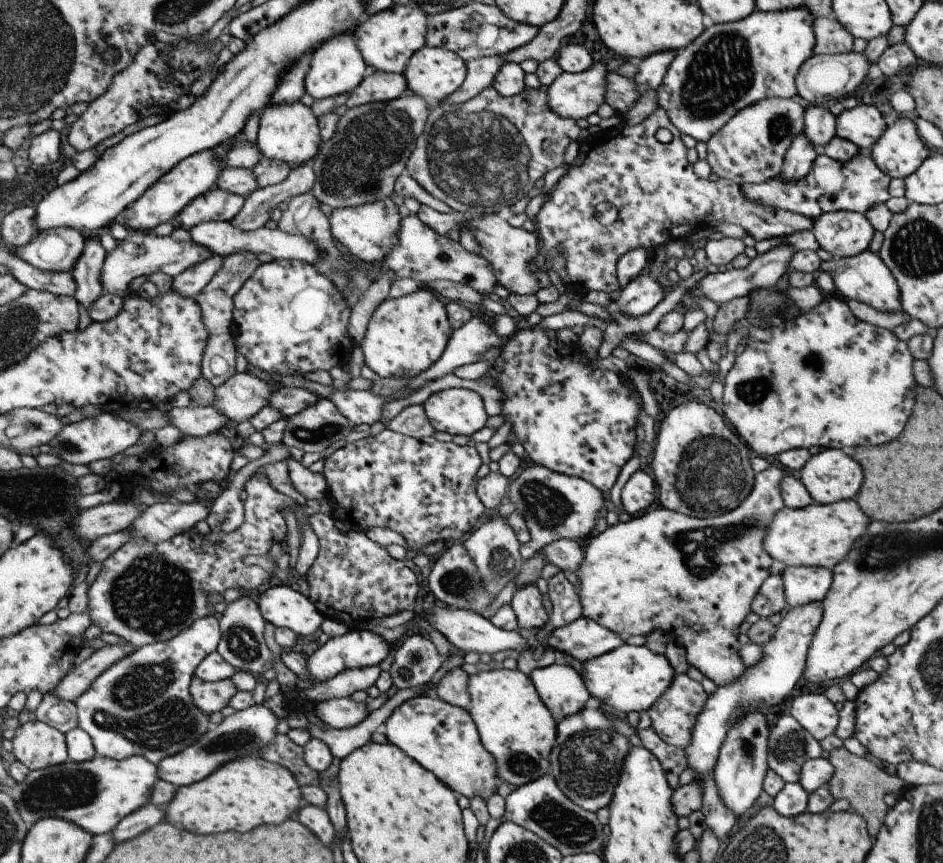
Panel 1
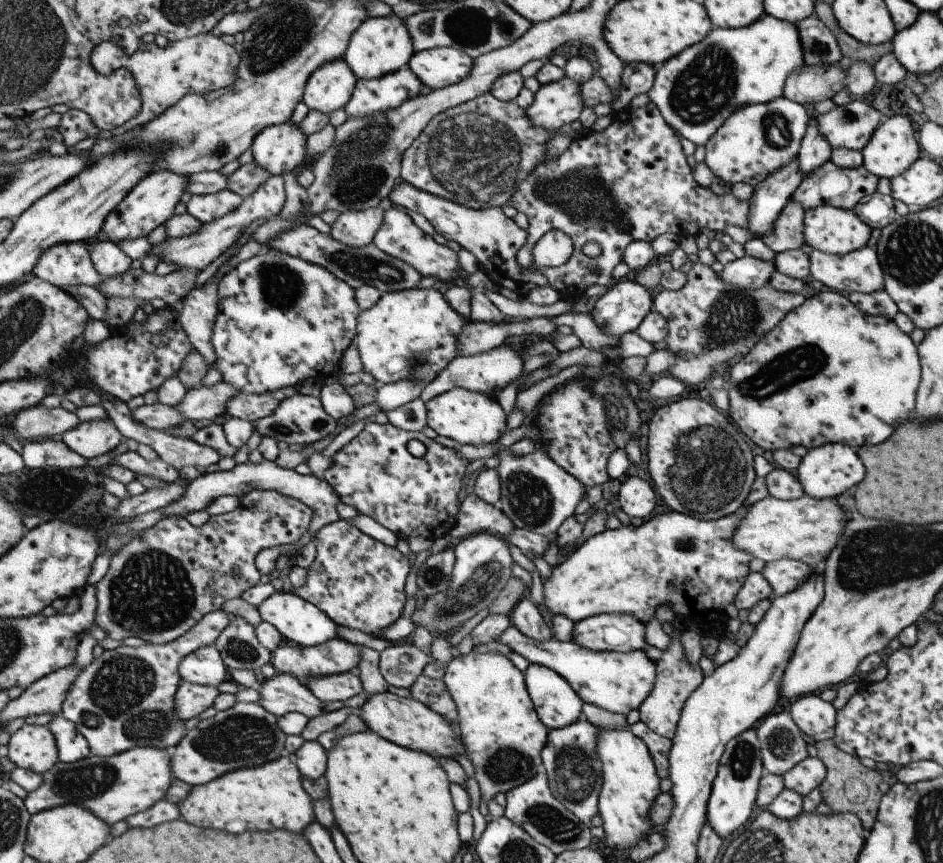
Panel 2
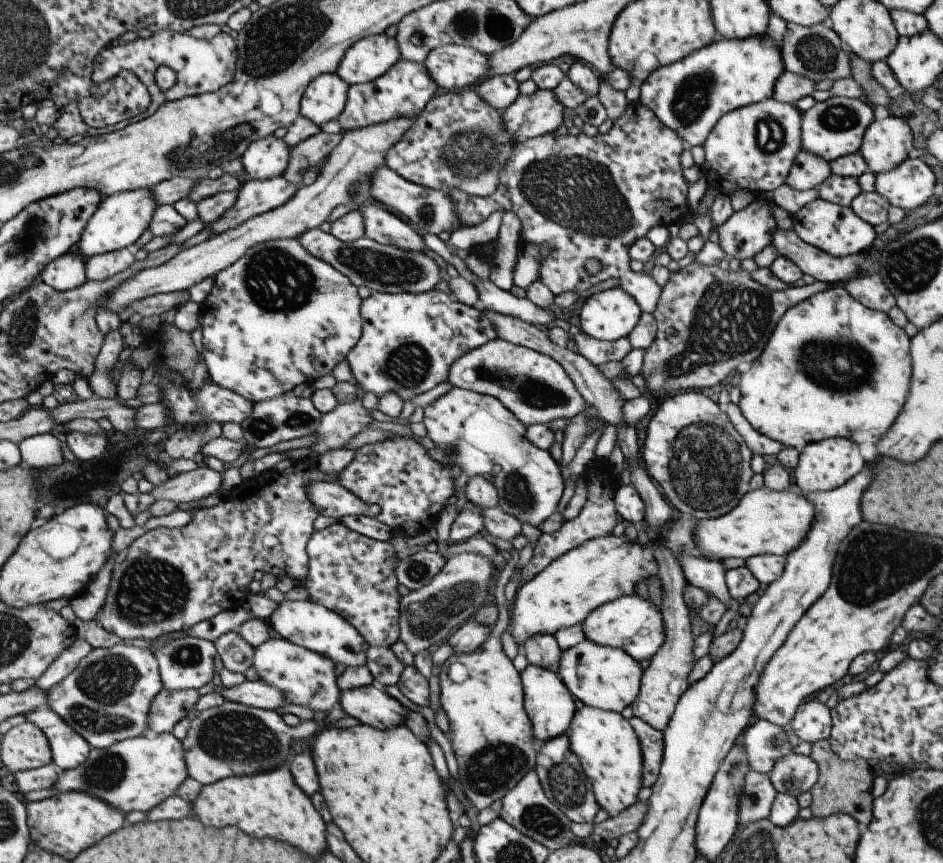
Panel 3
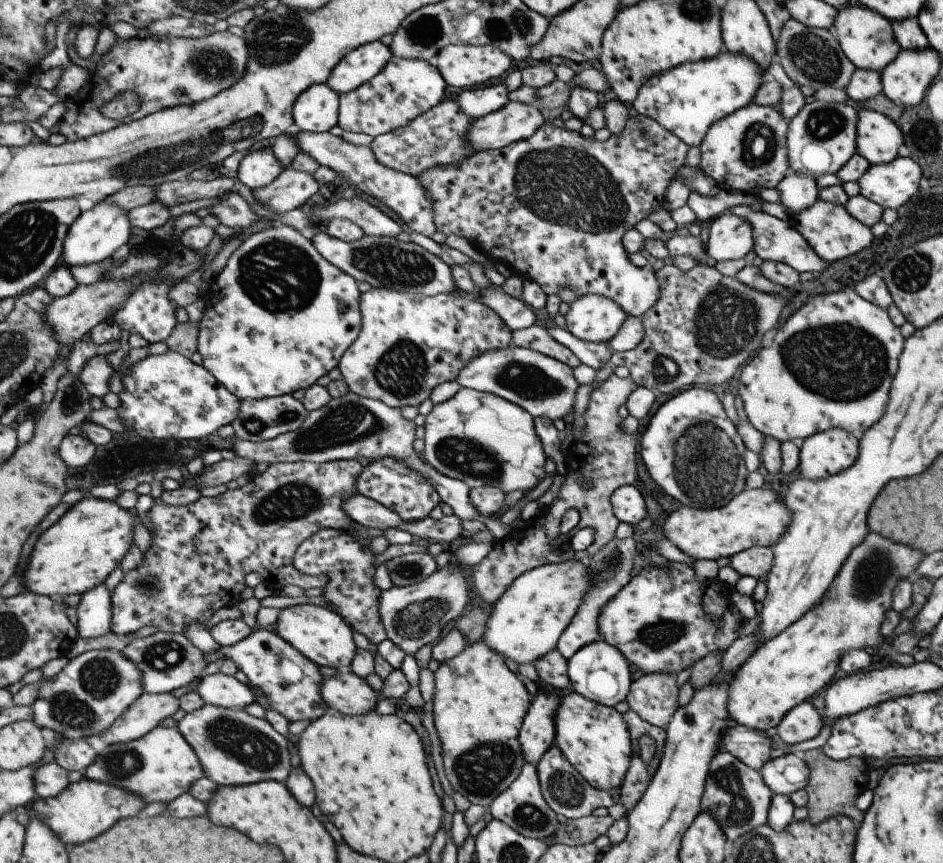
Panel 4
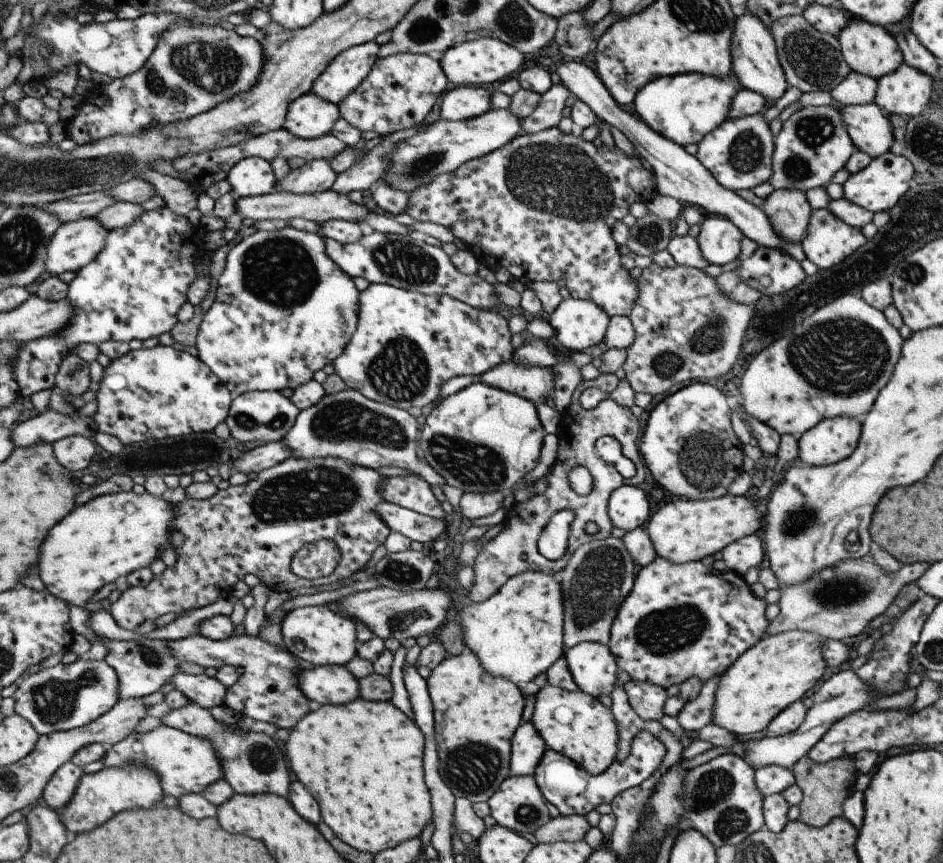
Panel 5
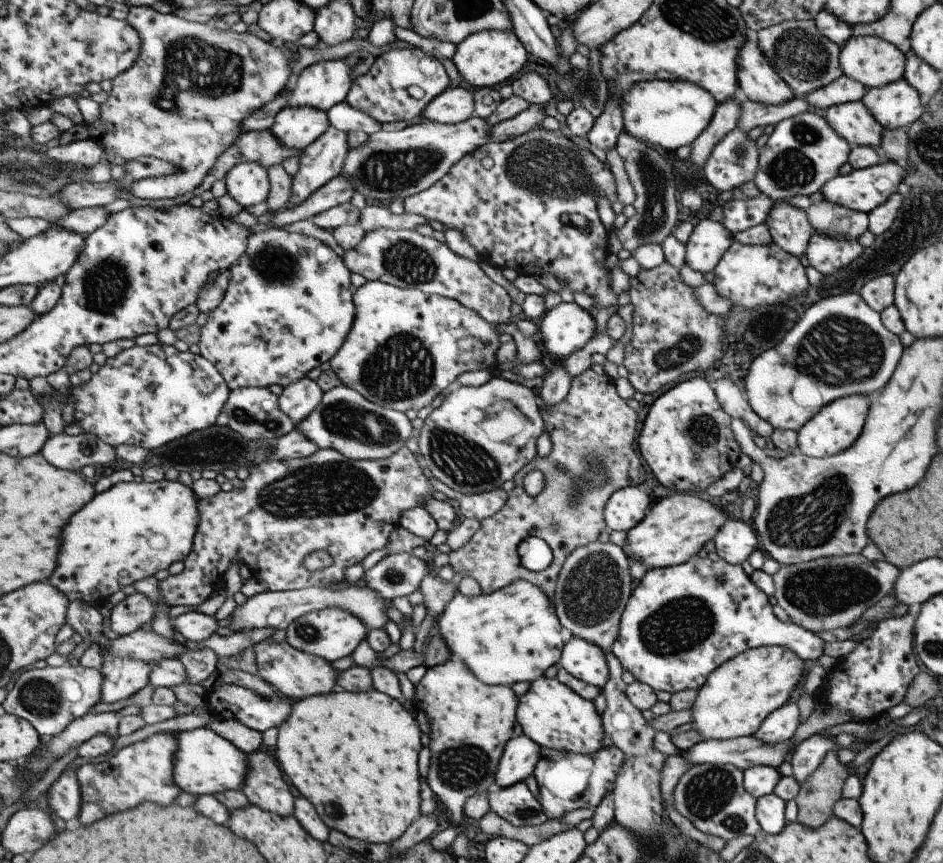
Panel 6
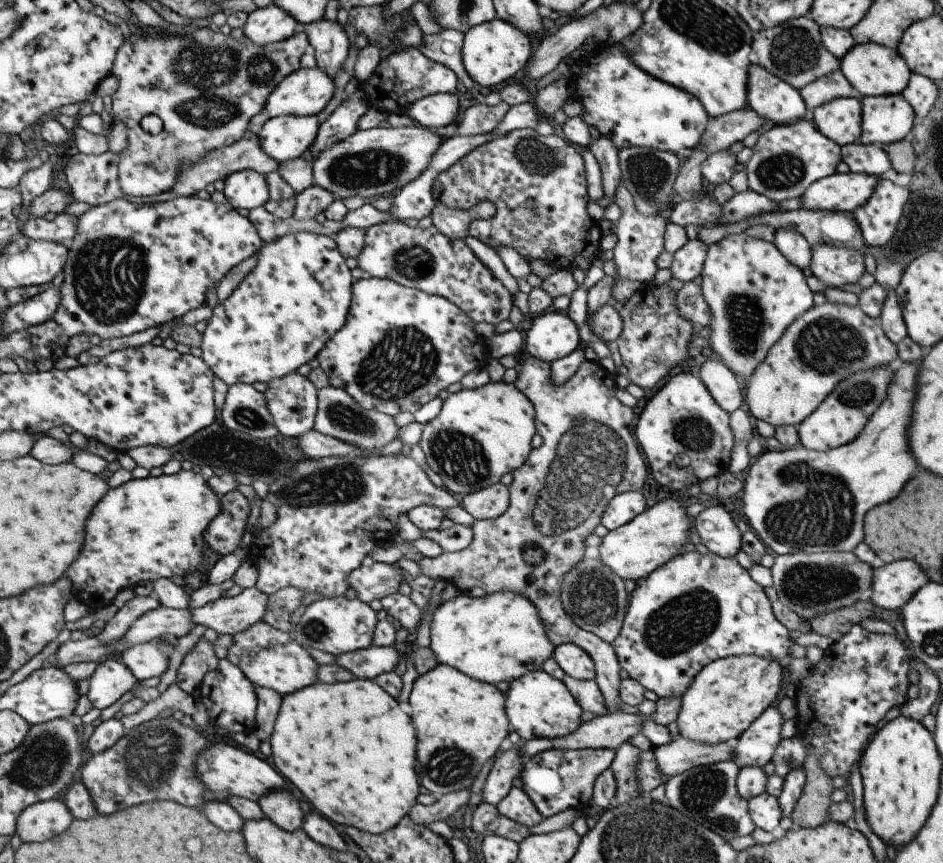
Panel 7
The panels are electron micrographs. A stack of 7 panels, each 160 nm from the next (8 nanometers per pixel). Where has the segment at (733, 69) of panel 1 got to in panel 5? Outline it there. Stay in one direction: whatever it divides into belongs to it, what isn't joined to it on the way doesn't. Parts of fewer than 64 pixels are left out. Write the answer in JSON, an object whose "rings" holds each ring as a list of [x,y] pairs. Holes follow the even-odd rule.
{"rings":[[[695,72],[657,77],[636,92],[629,109],[651,130],[675,144],[697,144],[728,116],[732,98],[739,90],[735,79],[733,72],[722,77]]]}

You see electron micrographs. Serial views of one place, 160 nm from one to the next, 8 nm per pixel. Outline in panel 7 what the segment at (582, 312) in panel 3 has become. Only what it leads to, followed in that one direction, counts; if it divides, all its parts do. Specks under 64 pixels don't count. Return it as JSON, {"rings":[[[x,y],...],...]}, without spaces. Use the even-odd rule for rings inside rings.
{"rings":[[[545,310],[531,322],[525,334],[525,350],[546,363],[568,355],[580,343],[577,326],[566,311]]]}

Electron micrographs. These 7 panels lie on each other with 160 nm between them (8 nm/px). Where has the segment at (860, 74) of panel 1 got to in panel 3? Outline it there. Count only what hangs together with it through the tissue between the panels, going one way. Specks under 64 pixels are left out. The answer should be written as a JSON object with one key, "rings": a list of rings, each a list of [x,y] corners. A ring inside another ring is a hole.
{"rings":[[[784,71],[773,84],[771,98],[777,102],[794,105],[796,100],[803,98],[803,96],[811,96],[814,91],[815,82],[813,80]]]}

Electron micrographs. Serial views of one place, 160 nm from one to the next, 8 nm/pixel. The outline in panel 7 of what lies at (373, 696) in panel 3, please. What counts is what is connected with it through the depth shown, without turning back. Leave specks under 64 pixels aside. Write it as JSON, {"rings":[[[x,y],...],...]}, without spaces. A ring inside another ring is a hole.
{"rings":[[[267,622],[257,623],[233,636],[227,660],[237,665],[253,684],[264,686],[283,695],[293,694],[319,680],[319,665],[291,633],[282,632]]]}

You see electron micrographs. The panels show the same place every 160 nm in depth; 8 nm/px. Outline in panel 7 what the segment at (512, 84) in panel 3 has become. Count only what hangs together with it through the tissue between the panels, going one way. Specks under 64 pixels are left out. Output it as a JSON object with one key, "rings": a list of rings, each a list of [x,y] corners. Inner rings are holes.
{"rings":[[[435,93],[411,103],[407,116],[428,129],[445,128],[457,116],[459,103],[456,94]]]}

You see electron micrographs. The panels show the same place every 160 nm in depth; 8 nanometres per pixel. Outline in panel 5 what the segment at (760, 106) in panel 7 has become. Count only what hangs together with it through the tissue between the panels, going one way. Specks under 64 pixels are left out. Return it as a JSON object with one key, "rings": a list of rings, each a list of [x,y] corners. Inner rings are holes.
{"rings":[[[745,10],[734,20],[730,50],[730,68],[741,88],[749,89],[764,96],[765,100],[777,100],[788,85],[779,64],[774,38],[758,18]]]}

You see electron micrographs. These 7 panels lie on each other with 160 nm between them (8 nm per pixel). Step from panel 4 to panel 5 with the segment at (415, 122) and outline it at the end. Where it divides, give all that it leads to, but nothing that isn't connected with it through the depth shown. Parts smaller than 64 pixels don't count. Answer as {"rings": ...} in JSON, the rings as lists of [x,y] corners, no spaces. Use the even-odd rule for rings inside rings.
{"rings":[[[427,124],[382,135],[380,142],[375,144],[367,154],[364,154],[357,164],[353,163],[347,170],[336,175],[336,182],[332,184],[331,189],[342,195],[347,195],[349,191],[369,189],[386,171],[388,159],[394,152],[394,147],[398,141],[412,137],[414,133],[421,131],[424,126],[427,126]]]}

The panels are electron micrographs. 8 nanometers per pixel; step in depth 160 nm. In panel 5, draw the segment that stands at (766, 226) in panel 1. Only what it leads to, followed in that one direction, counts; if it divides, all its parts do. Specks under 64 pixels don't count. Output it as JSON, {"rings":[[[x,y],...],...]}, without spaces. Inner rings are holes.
{"rings":[[[552,126],[536,133],[523,133],[513,137],[507,144],[500,146],[497,150],[479,158],[468,160],[453,172],[434,176],[433,180],[418,186],[413,192],[410,192],[405,213],[411,216],[413,220],[422,223],[433,223],[447,228],[459,241],[459,245],[467,248],[479,264],[486,265],[494,270],[503,266],[514,280],[520,281],[523,285],[537,281],[556,283],[557,280],[562,279],[570,296],[574,299],[590,300],[597,304],[599,308],[602,308],[610,317],[615,315],[628,317],[638,297],[638,284],[635,279],[631,278],[629,271],[621,265],[620,255],[617,251],[618,245],[612,239],[610,230],[615,221],[620,221],[623,216],[627,216],[627,208],[633,202],[648,203],[659,195],[655,183],[654,174],[641,158],[628,157],[619,149],[604,153],[602,149],[595,147],[593,143],[583,140],[577,132],[565,134],[561,133],[556,126]]]}

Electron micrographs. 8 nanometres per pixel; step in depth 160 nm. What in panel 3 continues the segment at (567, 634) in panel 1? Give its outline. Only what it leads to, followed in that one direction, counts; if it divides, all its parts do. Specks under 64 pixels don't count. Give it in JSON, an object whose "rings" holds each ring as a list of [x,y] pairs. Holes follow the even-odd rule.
{"rings":[[[636,594],[620,597],[595,608],[580,626],[586,641],[603,647],[621,648],[637,662],[651,659],[664,640],[660,612],[656,611],[648,599],[643,600]]]}

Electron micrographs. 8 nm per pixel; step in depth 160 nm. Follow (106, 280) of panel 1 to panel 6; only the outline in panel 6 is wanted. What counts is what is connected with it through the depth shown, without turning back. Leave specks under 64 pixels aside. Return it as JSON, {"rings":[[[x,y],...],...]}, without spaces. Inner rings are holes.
{"rings":[[[331,125],[311,146],[303,150],[301,164],[293,177],[293,196],[285,208],[295,208],[309,195],[340,174],[347,158],[346,134]]]}

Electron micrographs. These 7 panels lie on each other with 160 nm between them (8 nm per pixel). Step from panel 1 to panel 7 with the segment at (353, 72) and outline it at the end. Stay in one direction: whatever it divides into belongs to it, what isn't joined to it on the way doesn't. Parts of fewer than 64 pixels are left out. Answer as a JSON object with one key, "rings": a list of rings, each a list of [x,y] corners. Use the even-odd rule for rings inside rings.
{"rings":[[[317,115],[273,117],[258,135],[262,147],[281,163],[299,158],[309,150],[320,123]]]}

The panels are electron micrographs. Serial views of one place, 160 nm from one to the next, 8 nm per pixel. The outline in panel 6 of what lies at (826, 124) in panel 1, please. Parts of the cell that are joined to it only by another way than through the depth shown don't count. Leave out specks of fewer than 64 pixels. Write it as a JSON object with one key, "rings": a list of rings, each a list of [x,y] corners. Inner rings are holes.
{"rings":[[[785,199],[772,202],[764,225],[772,242],[797,258],[804,254],[813,233],[806,212]]]}

